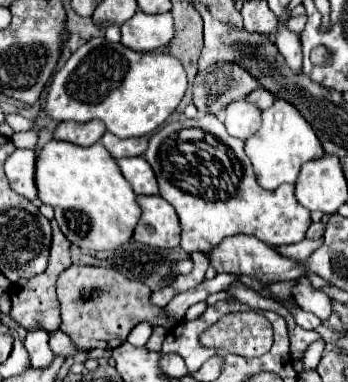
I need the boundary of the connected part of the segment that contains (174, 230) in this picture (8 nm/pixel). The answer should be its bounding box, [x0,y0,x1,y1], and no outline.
[133,195,181,247]

